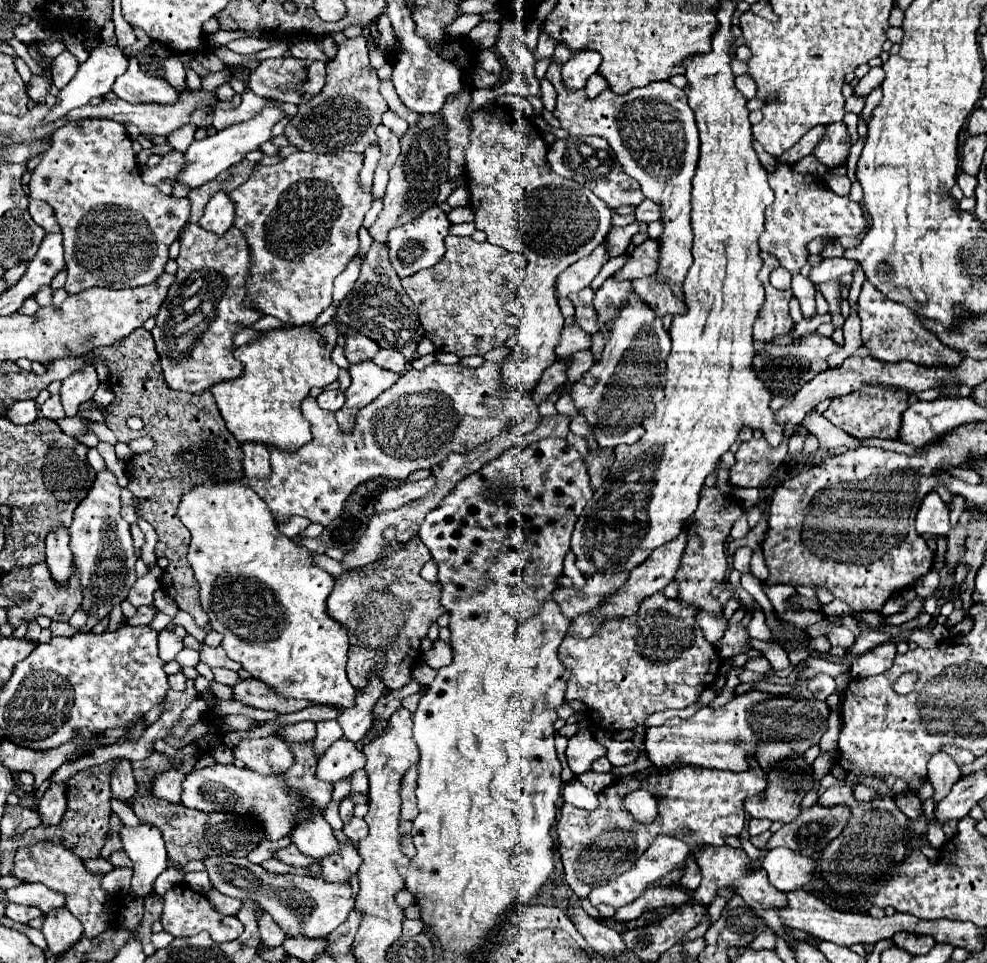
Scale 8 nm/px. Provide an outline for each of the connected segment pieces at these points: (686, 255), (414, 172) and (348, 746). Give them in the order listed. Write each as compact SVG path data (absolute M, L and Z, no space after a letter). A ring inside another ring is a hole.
M551 64L547 72L547 80L557 90L557 108L555 116L559 118L561 126L571 132L571 136L601 136L609 142L611 150L619 158L623 170L635 178L641 184L641 192L645 198L653 200L661 206L661 222L663 222L663 234L659 236L659 268L657 268L657 280L671 284L671 290L677 298L683 298L683 280L687 276L687 270L691 268L691 178L697 168L699 158L699 134L693 110L687 104L687 96L683 90L673 86L671 82L655 82L647 84L643 88L635 88L627 94L613 94L611 90L603 90L597 98L589 100L585 96L585 90L579 92L567 92L561 80L561 66Z
M423 114L419 124L411 126L401 140L401 156L397 158L395 166L389 172L389 184L383 196L383 210L377 222L369 228L369 234L375 242L387 244L387 232L397 228L399 224L407 224L421 216L427 208L437 204L439 186L447 182L447 162L449 162L449 148L445 138L445 126L435 114Z
M339 738L317 762L317 778L323 782L339 782L365 766L365 754L347 738Z

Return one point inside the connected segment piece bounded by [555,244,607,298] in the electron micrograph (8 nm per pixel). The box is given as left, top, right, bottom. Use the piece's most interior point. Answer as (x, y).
(579, 276)

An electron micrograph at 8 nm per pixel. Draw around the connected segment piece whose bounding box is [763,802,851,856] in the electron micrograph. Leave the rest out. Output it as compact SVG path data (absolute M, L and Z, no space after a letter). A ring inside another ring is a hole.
M815 802L811 808L801 810L791 824L785 824L779 832L775 832L763 850L787 846L797 854L815 856L831 840L835 840L839 832L843 832L849 818L851 810L843 808L841 804L835 808L823 808L819 802Z

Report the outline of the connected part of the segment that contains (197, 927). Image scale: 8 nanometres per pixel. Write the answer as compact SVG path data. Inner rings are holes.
M187 884L173 886L171 890L167 890L163 900L165 900L165 906L163 906L163 914L161 914L161 924L175 938L177 936L195 936L201 930L207 930L215 942L231 942L243 934L243 924L235 916L219 914L217 910L211 908L209 900L203 894L191 890Z

